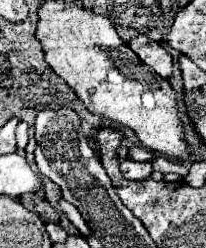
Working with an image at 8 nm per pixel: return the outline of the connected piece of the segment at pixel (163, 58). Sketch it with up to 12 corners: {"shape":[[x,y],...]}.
{"shape":[[136,35],[128,47],[160,77],[170,77],[172,57],[168,51]]}

